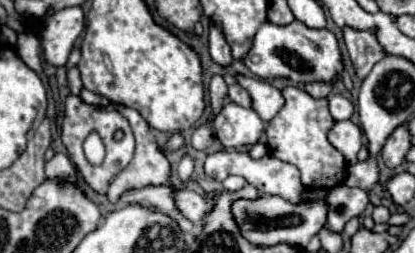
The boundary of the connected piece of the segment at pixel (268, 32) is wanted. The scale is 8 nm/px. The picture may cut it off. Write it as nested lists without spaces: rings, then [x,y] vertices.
[[[266,21],[260,25],[252,49],[246,53],[242,63],[262,79],[268,77],[286,77],[294,83],[312,83],[312,81],[326,81],[332,83],[338,79],[340,71],[344,69],[338,41],[328,29],[310,29],[300,21],[292,21],[290,25],[274,25]]]

